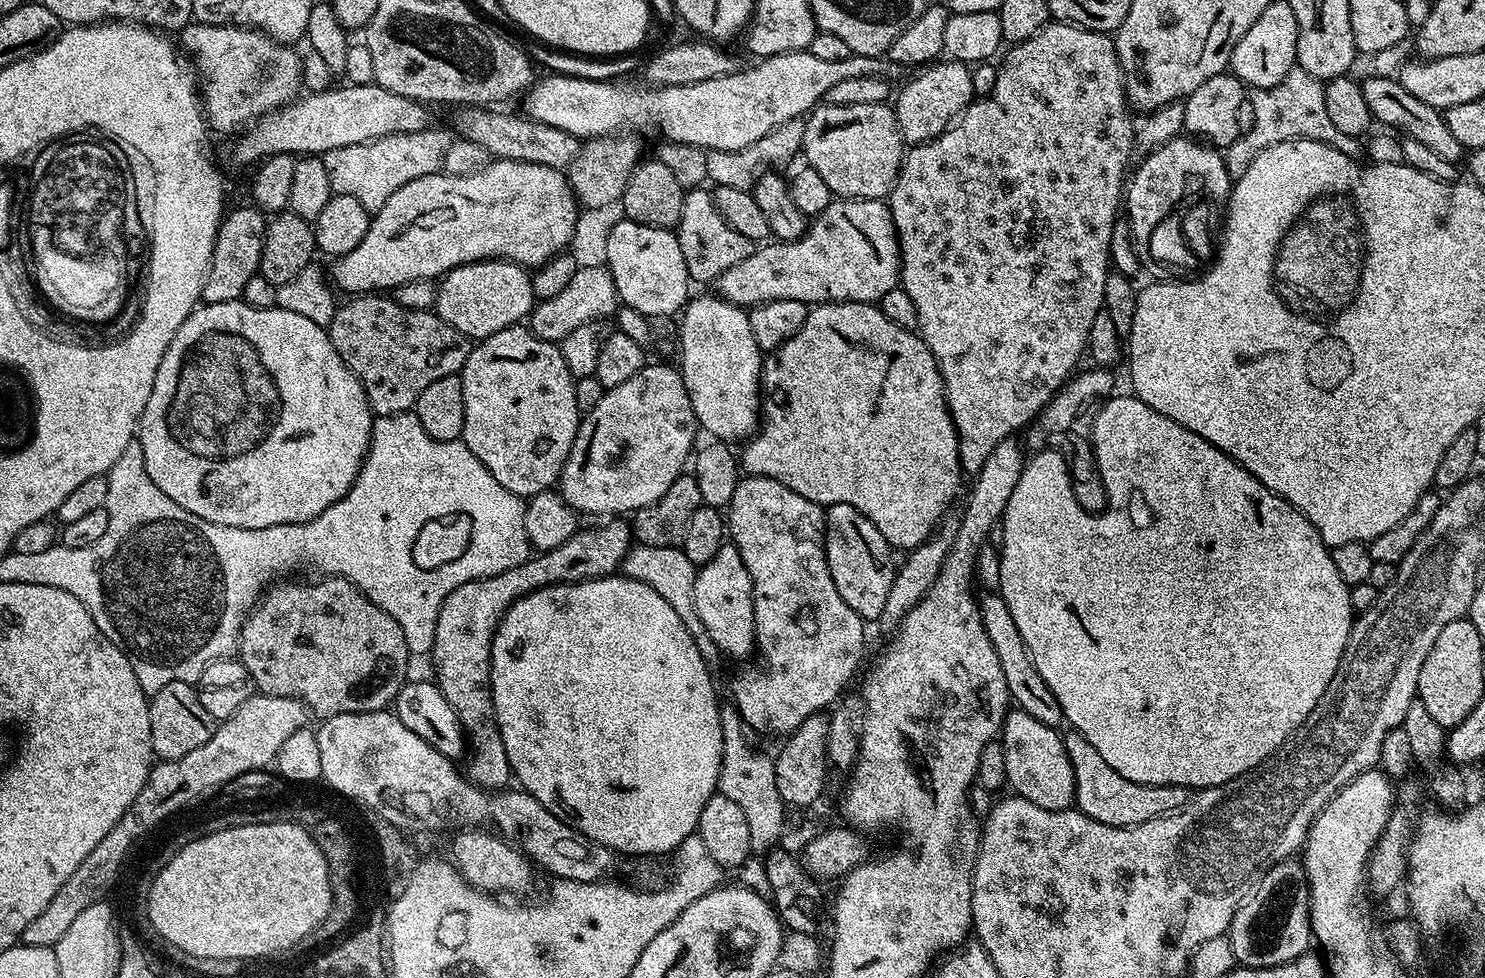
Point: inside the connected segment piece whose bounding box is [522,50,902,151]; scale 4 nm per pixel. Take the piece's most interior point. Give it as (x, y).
(728, 113)

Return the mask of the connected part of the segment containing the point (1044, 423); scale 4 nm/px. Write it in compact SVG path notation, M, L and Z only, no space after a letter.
M1090 368L1090 371L1081 371L1074 377L1071 377L1067 384L1056 393L1056 395L1041 409L1041 412L1037 415L1035 421L1032 422L1031 426L1027 429L1026 442L1024 441L1025 447L1032 452L1047 451L1047 450L1062 450L1064 446L1070 444L1078 444L1080 446L1087 445L1087 435L1091 433L1093 426L1095 425L1095 418L1097 413L1100 412L1101 406L1104 401L1109 399L1114 388L1114 378L1112 372L1109 369L1101 368Z

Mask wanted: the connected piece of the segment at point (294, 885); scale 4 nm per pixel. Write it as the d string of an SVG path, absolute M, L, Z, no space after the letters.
M291 820L238 825L206 834L178 850L162 866L148 890L146 920L165 945L173 944L197 958L259 961L265 952L292 944L324 916L328 892L322 856L311 831Z

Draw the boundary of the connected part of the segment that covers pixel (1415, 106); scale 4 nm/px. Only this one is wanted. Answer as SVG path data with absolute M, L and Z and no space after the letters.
M1372 76L1368 81L1365 79L1361 83L1360 89L1366 98L1366 106L1370 106L1372 119L1377 125L1385 124L1383 126L1385 129L1395 130L1414 142L1422 142L1429 150L1434 150L1434 154L1439 154L1442 158L1446 158L1446 162L1451 164L1456 164L1459 161L1459 156L1461 155L1461 159L1465 155L1466 149L1459 144L1458 139L1454 138L1453 131L1450 130L1450 127L1444 121L1444 112L1434 106L1426 106L1426 102L1421 102L1419 98L1414 98L1414 94L1410 94L1410 90L1406 90L1406 86L1402 86L1399 79L1392 77L1391 80L1388 76Z

